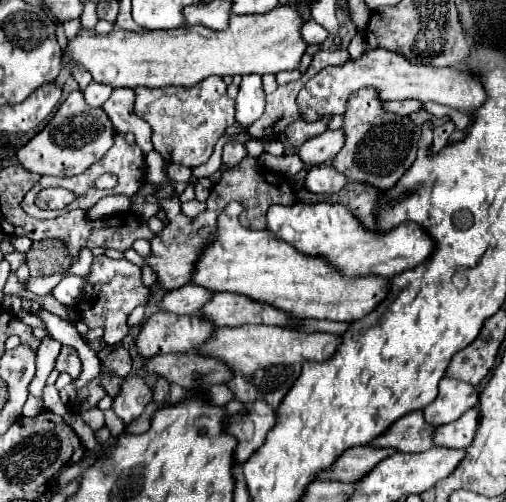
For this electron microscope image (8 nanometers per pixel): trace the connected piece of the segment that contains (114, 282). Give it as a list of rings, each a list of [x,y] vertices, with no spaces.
[[[107,256],[93,258],[91,274],[85,278],[83,286],[83,298],[79,300],[79,310],[83,316],[83,322],[89,328],[105,328],[103,340],[109,346],[117,346],[129,332],[127,328],[127,316],[137,308],[137,306],[147,306],[151,302],[151,290],[145,288],[141,282],[141,268],[131,264],[129,260],[113,260]]]

